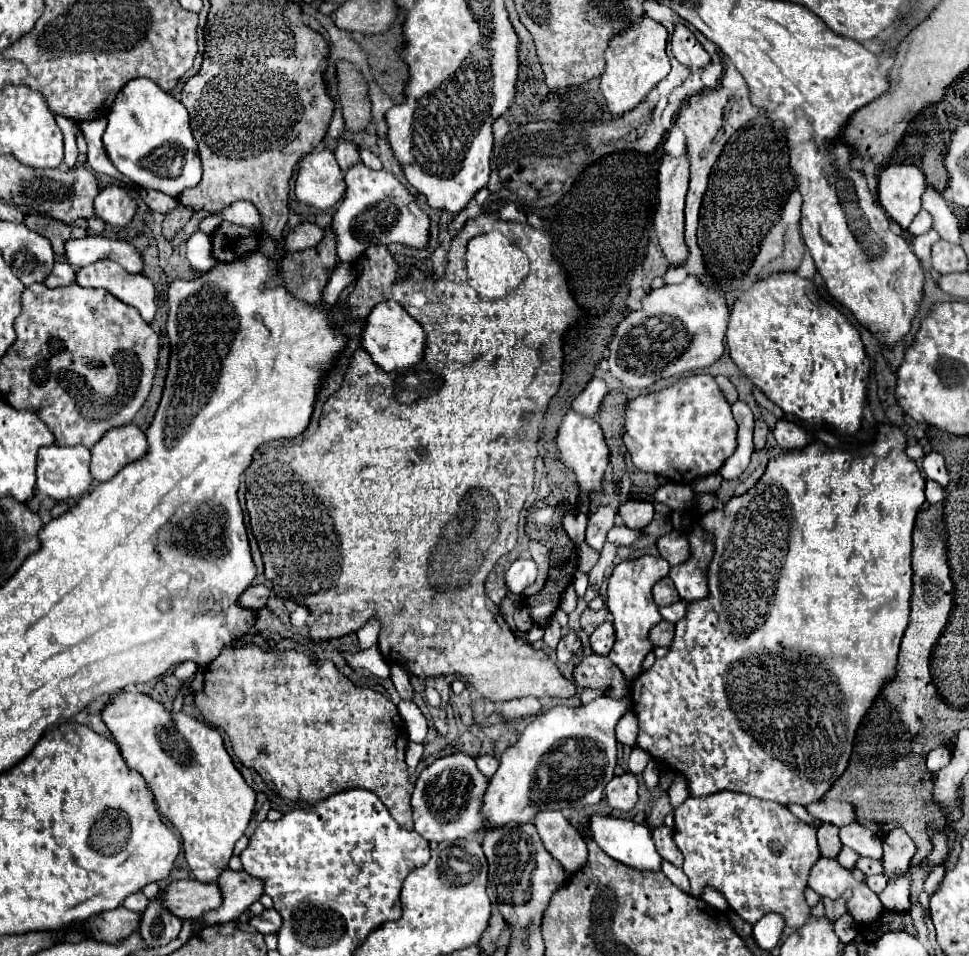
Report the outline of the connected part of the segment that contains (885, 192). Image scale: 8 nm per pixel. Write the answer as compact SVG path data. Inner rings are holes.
M888 166L880 172L878 200L900 228L908 228L922 208L926 188L926 178L918 166Z

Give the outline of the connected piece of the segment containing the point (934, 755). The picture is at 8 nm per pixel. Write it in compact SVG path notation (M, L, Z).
M938 746L938 748L934 748L934 750L926 756L926 766L928 766L928 770L930 770L932 774L936 774L936 772L942 770L944 766L948 766L948 762L950 762L950 752L948 752L946 746Z

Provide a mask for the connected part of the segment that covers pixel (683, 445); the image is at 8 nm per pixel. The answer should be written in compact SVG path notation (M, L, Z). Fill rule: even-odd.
M696 374L696 376L680 378L670 388L638 396L626 408L624 444L628 452L632 454L634 466L644 472L662 474L670 478L672 482L690 484L690 480L698 476L716 472L726 462L726 458L734 452L734 434L736 434L736 422L732 418L730 404L726 402L724 394L720 392L718 384L714 382L710 374Z

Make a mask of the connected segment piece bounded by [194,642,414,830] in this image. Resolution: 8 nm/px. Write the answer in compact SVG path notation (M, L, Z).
M248 642L244 646L226 646L226 650L222 650L220 656L206 666L206 670L204 670L204 688L194 694L194 706L200 710L200 714L204 716L206 722L210 722L212 726L218 726L220 730L224 730L228 734L232 750L240 758L240 762L246 768L254 768L262 776L266 786L272 788L282 798L286 798L286 800L304 800L308 804L316 804L316 802L320 802L320 798L328 798L330 794L336 794L336 792L342 792L342 790L348 790L348 788L364 788L364 790L374 792L382 800L382 804L388 808L388 812L394 816L394 820L402 828L412 830L410 794L414 790L414 784L408 776L408 766L404 762L404 752L406 752L406 742L408 742L406 726L404 726L396 706L388 698L384 698L382 694L378 694L370 688L358 688L330 660L316 660L316 664L314 664L314 660L308 658L300 650L264 650L254 642Z

